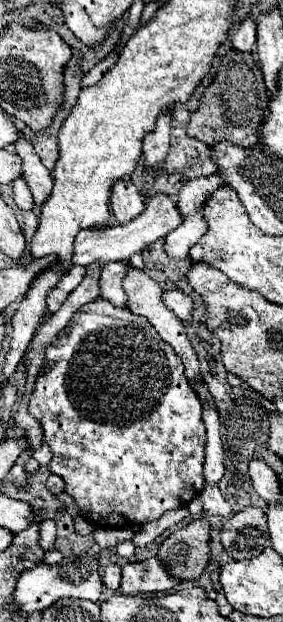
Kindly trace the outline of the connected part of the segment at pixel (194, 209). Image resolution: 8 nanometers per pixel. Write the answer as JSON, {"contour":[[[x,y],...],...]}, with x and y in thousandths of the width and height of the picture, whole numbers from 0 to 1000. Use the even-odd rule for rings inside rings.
{"contour":[[[777,280],[749,283],[707,283],[707,286],[671,286],[629,315],[629,331],[650,347],[643,360],[608,370],[587,379],[580,402],[608,418],[650,418],[664,415],[664,402],[707,386],[707,379],[735,370],[728,350],[721,350],[721,331],[770,302],[799,299]]]}

